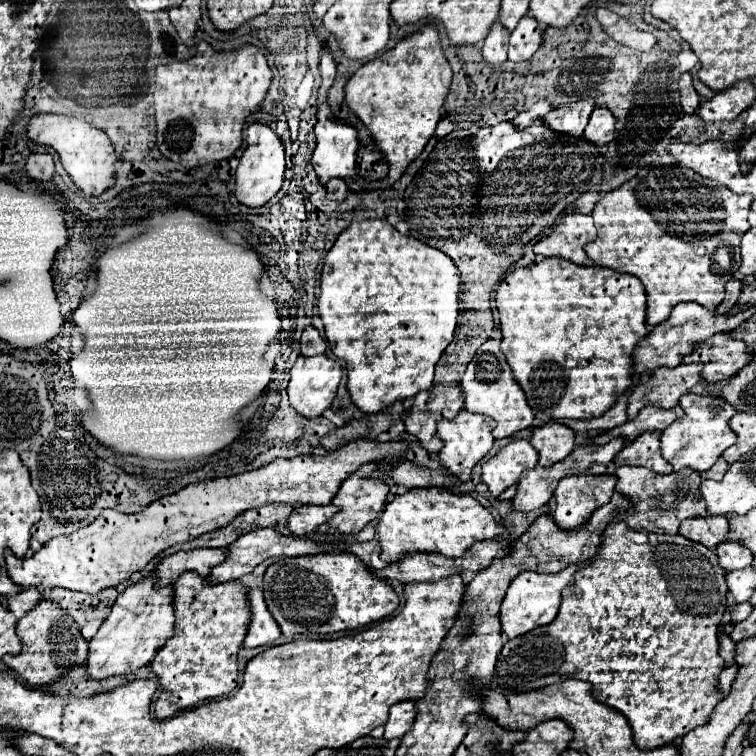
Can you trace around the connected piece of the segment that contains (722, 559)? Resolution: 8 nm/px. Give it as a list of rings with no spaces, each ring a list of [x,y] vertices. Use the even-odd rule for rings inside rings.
[[[723,541],[717,545],[717,557],[719,565],[723,571],[735,571],[735,569],[745,569],[751,565],[753,557],[751,551],[739,543],[733,541]]]

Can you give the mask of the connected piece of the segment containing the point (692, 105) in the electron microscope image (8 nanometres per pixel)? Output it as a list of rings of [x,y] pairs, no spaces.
[[[683,73],[681,79],[679,79],[679,91],[681,91],[681,105],[683,105],[683,111],[687,115],[693,115],[699,107],[699,93],[695,91],[693,83],[691,83],[691,73]]]

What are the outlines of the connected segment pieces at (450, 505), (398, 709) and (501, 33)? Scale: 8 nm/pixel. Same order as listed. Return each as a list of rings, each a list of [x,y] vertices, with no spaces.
[[[415,487],[403,495],[395,495],[379,513],[379,523],[375,527],[375,537],[381,547],[381,559],[387,563],[397,563],[411,553],[441,553],[445,557],[463,557],[465,551],[483,539],[495,539],[503,533],[503,527],[495,523],[491,513],[475,501],[471,495],[455,495],[439,487]]]
[[[405,699],[405,703],[395,703],[389,711],[389,721],[385,723],[385,739],[395,739],[395,737],[403,737],[411,727],[413,727],[413,719],[417,715],[415,709],[417,701],[409,701]]]
[[[497,21],[487,39],[485,39],[485,45],[481,49],[483,53],[483,59],[489,63],[489,65],[501,65],[507,61],[507,43],[509,43],[509,31]]]

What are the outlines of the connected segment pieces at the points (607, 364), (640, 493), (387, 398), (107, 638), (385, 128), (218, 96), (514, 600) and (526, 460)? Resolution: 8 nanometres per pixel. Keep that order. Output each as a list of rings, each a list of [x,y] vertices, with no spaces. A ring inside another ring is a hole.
[[[549,257],[543,259],[531,267],[523,267],[523,269],[515,269],[513,273],[509,273],[501,285],[495,291],[495,301],[497,301],[497,311],[499,311],[499,321],[501,321],[501,331],[503,331],[503,339],[501,339],[501,351],[513,371],[513,377],[517,379],[517,383],[521,385],[521,389],[527,395],[529,405],[535,411],[543,411],[545,415],[549,415],[551,419],[593,419],[593,417],[601,417],[607,409],[611,409],[615,405],[615,401],[623,395],[623,391],[627,391],[633,383],[633,375],[635,375],[635,367],[633,367],[633,351],[639,345],[641,339],[645,339],[649,335],[649,325],[645,321],[645,289],[643,283],[627,273],[619,273],[613,269],[605,269],[605,267],[581,267],[581,265],[573,265],[567,259],[559,259],[559,257]]]
[[[719,457],[719,461],[709,471],[691,471],[685,467],[683,471],[659,475],[647,467],[619,467],[615,471],[617,475],[617,491],[623,493],[627,499],[633,501],[633,509],[619,513],[619,519],[625,521],[631,529],[643,529],[653,533],[677,533],[681,521],[689,517],[707,515],[705,503],[699,497],[699,485],[703,479],[723,479],[725,471],[729,469],[729,463]]]
[[[387,221],[351,223],[337,237],[323,265],[319,315],[333,353],[345,361],[349,395],[363,413],[379,413],[395,401],[433,387],[435,363],[457,329],[459,293],[461,273],[453,259],[415,237],[401,235]]]
[[[143,581],[127,587],[115,601],[109,617],[103,621],[95,637],[89,641],[87,675],[95,681],[103,681],[115,675],[133,673],[151,663],[155,651],[173,635],[175,615],[171,605],[171,587],[159,591],[153,589],[153,581]]]
[[[433,25],[401,39],[393,49],[357,69],[345,85],[347,107],[363,121],[375,147],[389,163],[389,175],[399,179],[407,165],[417,159],[435,133],[441,105],[449,93],[451,67],[441,51],[439,33]]]
[[[199,41],[197,53],[185,61],[173,61],[167,65],[157,65],[155,69],[157,89],[155,89],[155,121],[157,121],[157,147],[159,151],[187,169],[211,161],[221,161],[231,157],[243,141],[243,125],[251,111],[255,111],[271,83],[271,69],[265,55],[255,47],[245,43],[235,51],[215,51],[209,43]]]
[[[594,558],[583,561],[579,565],[569,565],[567,569],[563,569],[561,573],[535,573],[535,571],[523,571],[519,573],[509,589],[507,589],[507,595],[503,599],[503,605],[501,605],[501,629],[503,633],[513,639],[517,635],[523,635],[527,631],[531,631],[533,627],[539,627],[539,625],[549,625],[557,611],[559,611],[559,605],[561,605],[561,591],[565,587],[569,587],[573,583],[573,573],[577,569],[586,567],[594,561]]]
[[[515,439],[501,447],[495,457],[483,463],[481,479],[493,497],[499,497],[507,487],[515,485],[525,469],[537,465],[537,451],[527,439]]]

